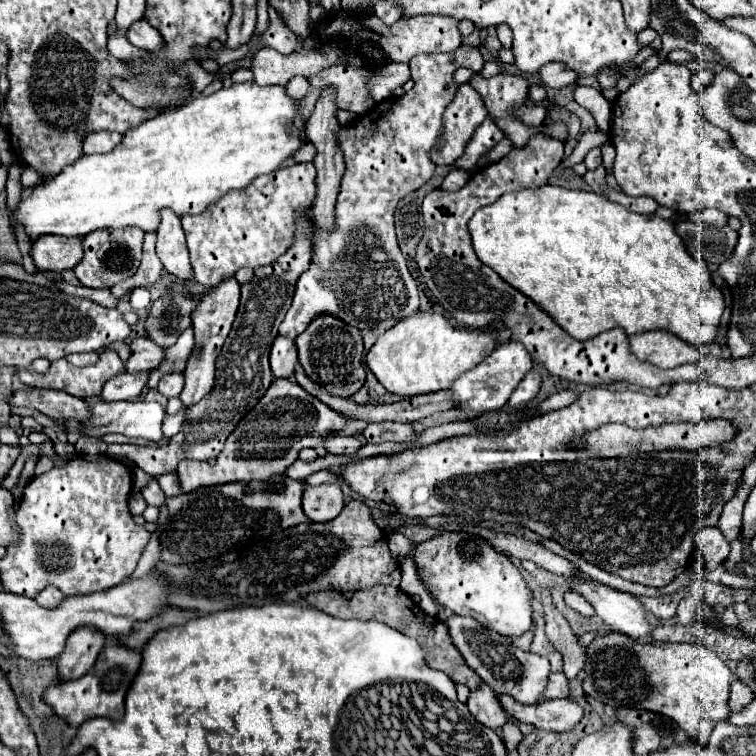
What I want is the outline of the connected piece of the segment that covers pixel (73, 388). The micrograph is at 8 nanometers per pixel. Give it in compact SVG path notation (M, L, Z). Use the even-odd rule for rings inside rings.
M107 348L105 352L101 352L99 360L93 364L93 366L85 366L85 368L77 368L73 364L69 364L65 358L63 360L55 360L51 362L51 368L45 372L45 378L43 380L37 380L37 376L33 376L31 372L27 370L21 370L21 368L15 368L15 376L29 388L53 388L53 390L63 390L71 396L77 396L77 398L83 398L83 400L91 400L95 396L101 394L101 388L103 384L113 378L115 374L123 374L125 372L125 364L121 362L121 358L117 356L115 350Z

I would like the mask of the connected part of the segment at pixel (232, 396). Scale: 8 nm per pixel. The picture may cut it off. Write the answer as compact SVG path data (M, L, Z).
M303 212L295 222L295 238L291 248L277 258L277 262L257 268L255 278L241 286L241 306L237 310L237 318L233 322L233 328L225 340L225 346L217 358L217 372L215 372L215 386L213 390L197 404L193 404L187 412L185 426L163 446L145 448L135 444L109 444L107 456L111 458L129 458L139 468L143 468L151 476L161 476L175 472L179 460L193 458L193 460L209 460L215 458L223 450L225 438L233 432L233 426L257 404L257 400L265 394L269 388L273 374L269 368L269 350L273 340L277 338L277 328L281 320L285 318L295 284L299 276L309 270L311 264L311 222L307 222L309 216Z

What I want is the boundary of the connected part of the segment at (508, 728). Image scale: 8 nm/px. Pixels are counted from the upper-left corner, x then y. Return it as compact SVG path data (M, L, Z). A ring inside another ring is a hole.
M507 720L505 722L505 728L501 728L501 738L503 738L507 750L511 750L511 748L517 748L517 744L523 738L523 734L521 734L521 730L519 730L519 726L515 722Z

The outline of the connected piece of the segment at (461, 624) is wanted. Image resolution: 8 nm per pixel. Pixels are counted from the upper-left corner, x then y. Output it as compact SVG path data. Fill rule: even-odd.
M451 616L447 622L453 644L463 654L465 662L487 682L497 694L509 694L521 704L539 704L545 700L545 688L549 682L549 660L539 654L523 652L513 646L509 638L485 630L477 620L469 616Z

